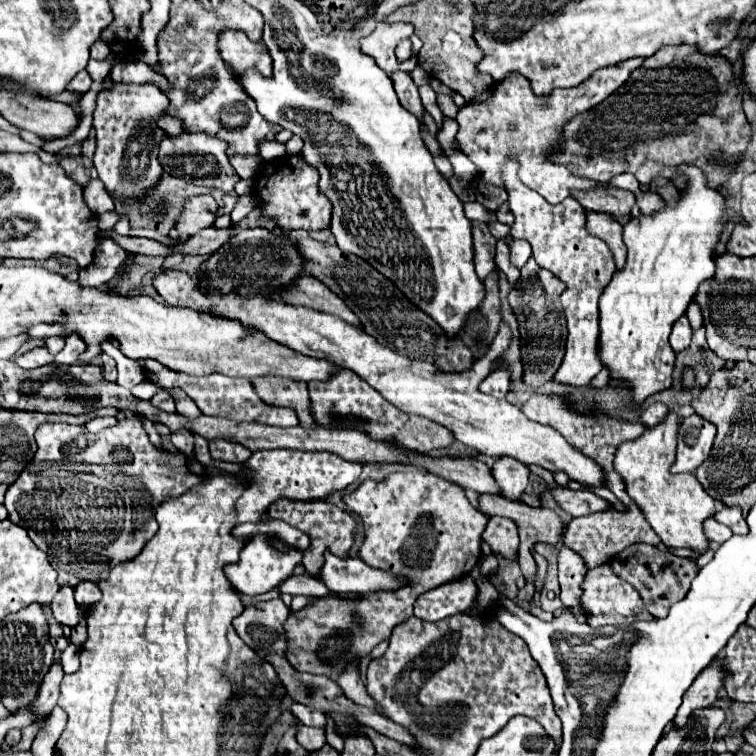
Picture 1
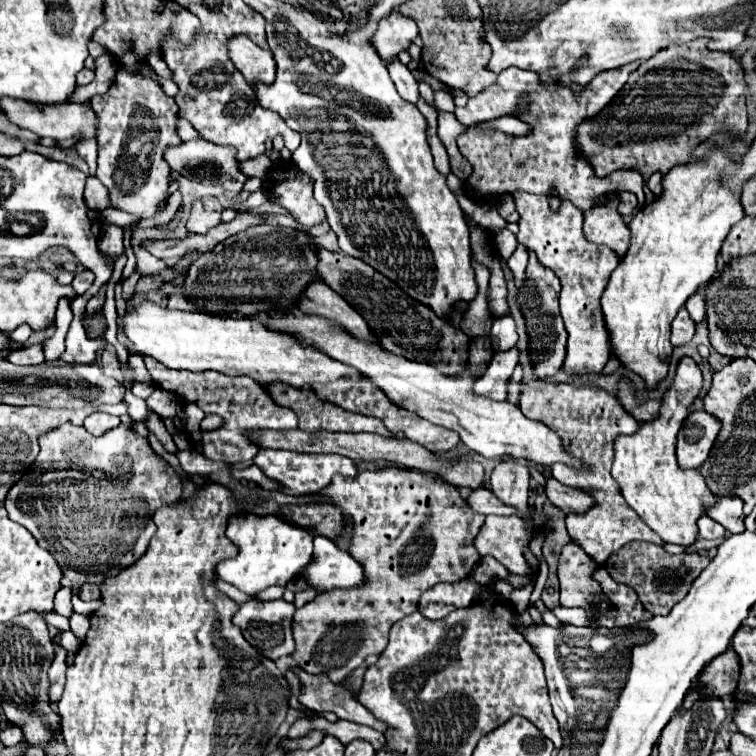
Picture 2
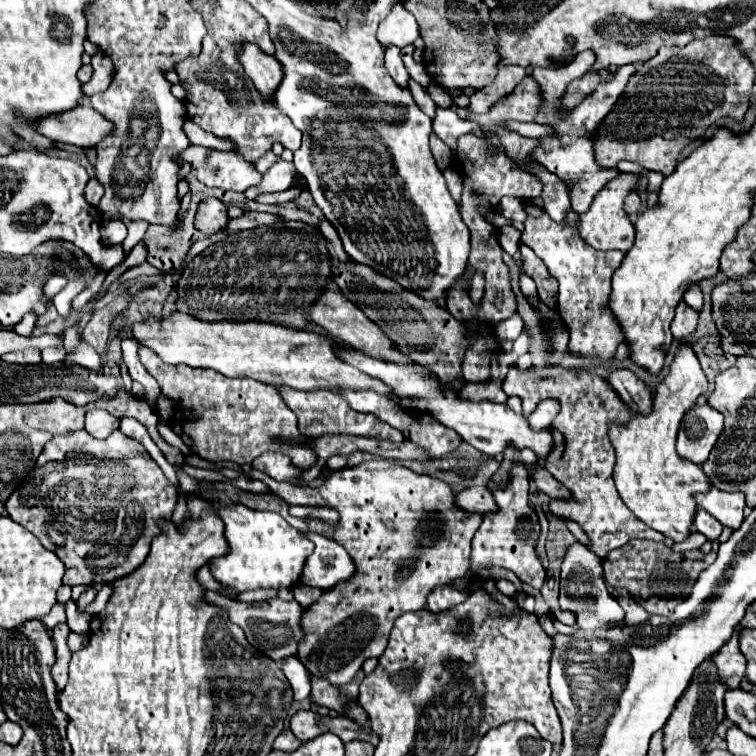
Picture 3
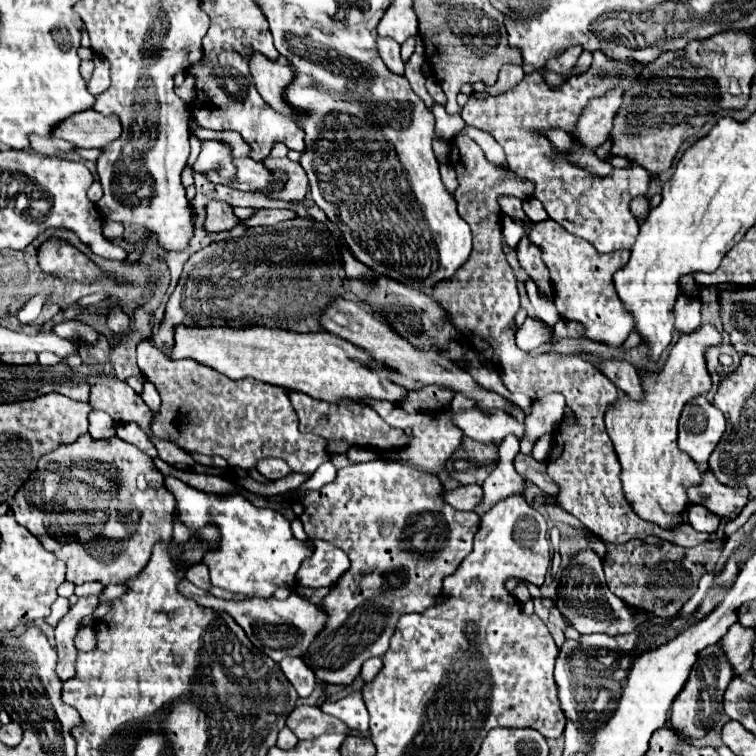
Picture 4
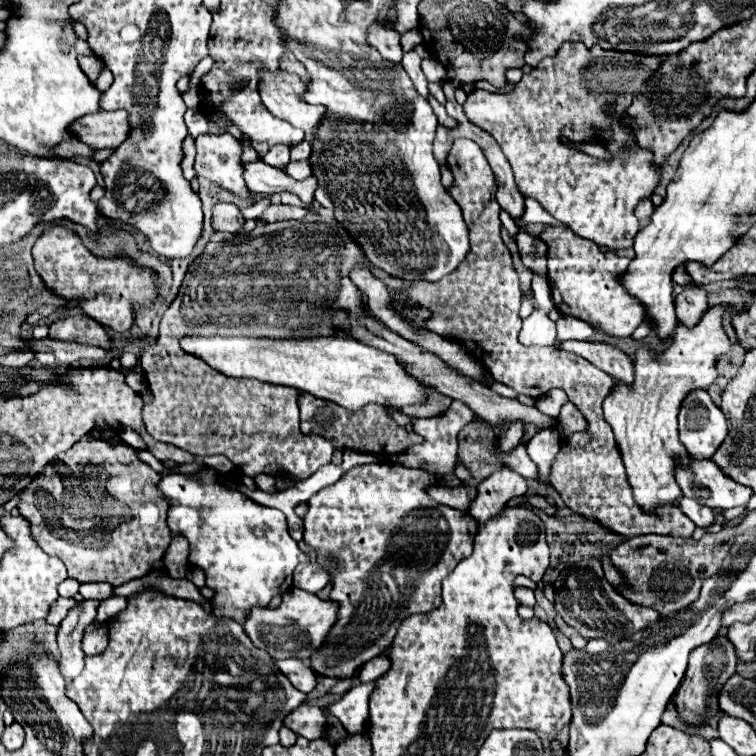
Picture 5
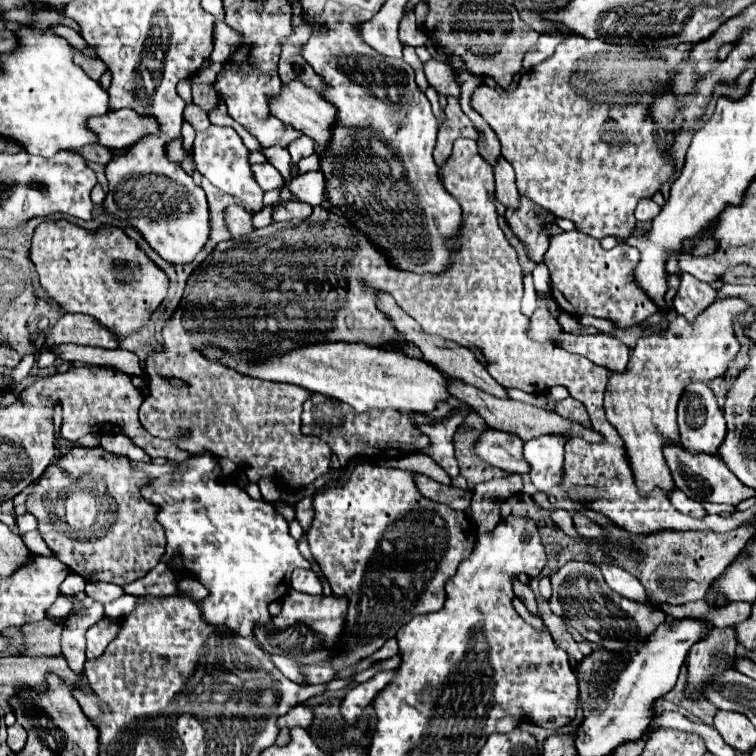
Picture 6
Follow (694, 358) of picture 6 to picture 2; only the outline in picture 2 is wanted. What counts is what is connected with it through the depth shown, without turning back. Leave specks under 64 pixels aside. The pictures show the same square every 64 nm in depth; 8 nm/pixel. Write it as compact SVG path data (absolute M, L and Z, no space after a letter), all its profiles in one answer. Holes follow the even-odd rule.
M684 358L678 364L672 388L664 394L660 416L652 422L642 422L638 432L632 436L618 436L614 444L614 466L612 476L620 484L620 492L636 514L664 540L670 544L692 546L698 538L698 518L714 504L712 492L704 484L698 470L680 470L676 464L676 434L688 416L702 388L702 374L694 360Z

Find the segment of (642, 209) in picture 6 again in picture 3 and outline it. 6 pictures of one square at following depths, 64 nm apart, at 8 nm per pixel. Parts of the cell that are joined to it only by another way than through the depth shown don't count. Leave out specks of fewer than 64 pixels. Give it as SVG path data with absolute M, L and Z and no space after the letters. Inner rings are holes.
M630 192L630 194L626 196L626 200L624 200L624 212L626 212L628 216L634 216L634 214L640 212L640 208L642 208L640 196L634 194L634 192Z

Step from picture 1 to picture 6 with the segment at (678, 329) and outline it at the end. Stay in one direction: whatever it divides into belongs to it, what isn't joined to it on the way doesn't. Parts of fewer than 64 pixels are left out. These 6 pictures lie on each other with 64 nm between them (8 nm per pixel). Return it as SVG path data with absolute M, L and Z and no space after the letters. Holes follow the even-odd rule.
M684 274L672 304L676 314L684 316L688 322L694 322L696 316L704 312L714 300L716 300L716 290L710 284L704 284L694 276Z

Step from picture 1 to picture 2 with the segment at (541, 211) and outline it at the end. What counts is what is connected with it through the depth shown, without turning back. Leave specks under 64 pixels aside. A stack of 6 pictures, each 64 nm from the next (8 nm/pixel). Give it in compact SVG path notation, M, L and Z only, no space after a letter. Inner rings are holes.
M516 190L512 194L514 204L516 204L516 212L520 214L518 220L518 242L526 244L536 256L538 262L546 268L550 268L562 282L562 292L560 292L560 312L568 330L568 354L564 360L564 370L570 374L596 374L602 372L602 368L606 366L608 358L610 358L610 344L608 344L608 330L604 328L604 318L600 312L600 296L610 280L610 274L614 272L616 264L618 264L618 256L608 250L604 244L594 244L588 242L582 229L583 217L582 212L568 200L564 200L560 204L560 208L556 212L550 210L548 198L546 196L536 196L536 194L528 194L522 190Z

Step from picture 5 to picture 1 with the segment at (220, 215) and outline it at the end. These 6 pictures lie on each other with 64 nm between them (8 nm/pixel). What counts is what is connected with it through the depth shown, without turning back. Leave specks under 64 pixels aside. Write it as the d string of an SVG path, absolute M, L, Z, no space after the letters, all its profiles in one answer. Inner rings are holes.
M190 196L182 204L182 214L176 220L180 236L194 236L196 232L210 228L216 220L214 212L218 210L216 200L208 196Z

